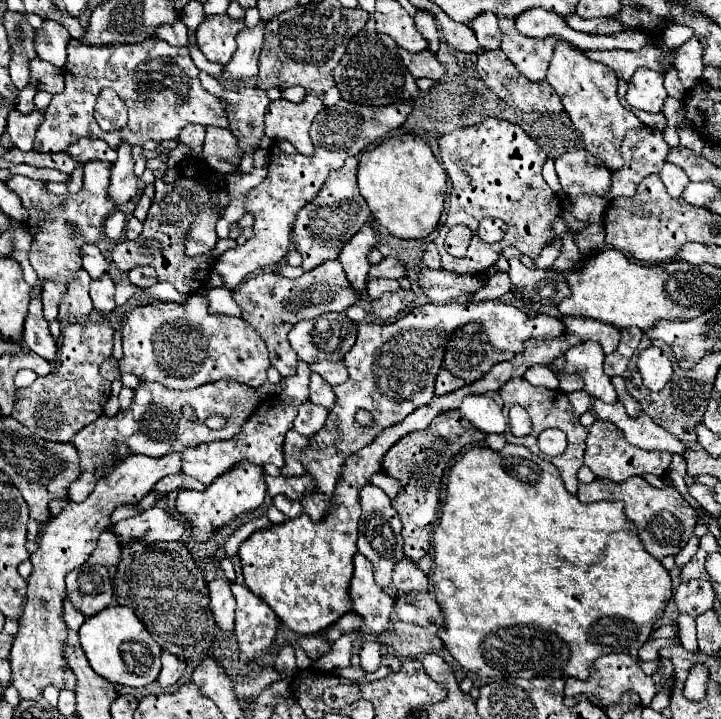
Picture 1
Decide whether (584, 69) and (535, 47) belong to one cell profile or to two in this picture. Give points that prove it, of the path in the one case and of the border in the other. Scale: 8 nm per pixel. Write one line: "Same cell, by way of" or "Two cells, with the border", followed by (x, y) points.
Two cells, with the border (545, 79), (550, 65), (550, 60), (553, 56), (553, 51), (555, 51), (555, 45), (558, 42)

